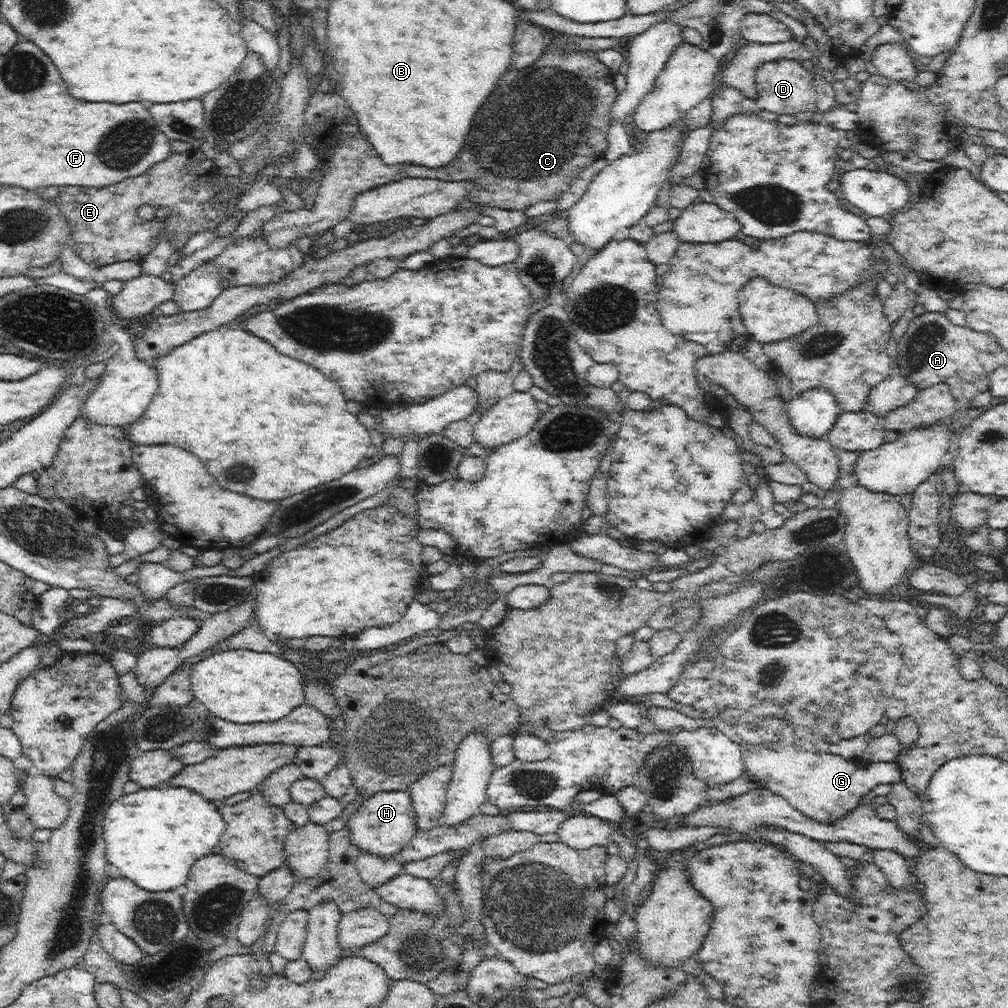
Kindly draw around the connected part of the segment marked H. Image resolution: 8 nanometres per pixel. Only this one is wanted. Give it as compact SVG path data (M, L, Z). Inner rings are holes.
M408 790L380 791L359 803L344 828L348 828L350 841L360 847L361 851L377 854L384 859L396 857L403 846L417 834L416 813L412 809Z

